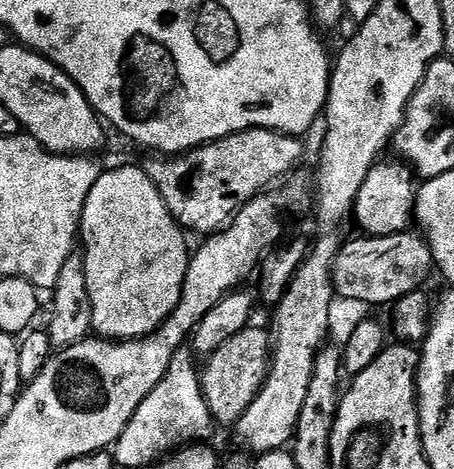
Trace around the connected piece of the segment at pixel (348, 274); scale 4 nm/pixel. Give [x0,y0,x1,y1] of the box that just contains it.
[333,230,434,306]

